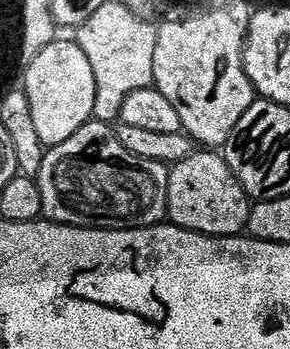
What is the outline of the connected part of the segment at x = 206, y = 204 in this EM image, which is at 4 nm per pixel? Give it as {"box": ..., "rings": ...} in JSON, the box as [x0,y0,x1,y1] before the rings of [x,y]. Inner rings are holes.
{"box":[168,149,253,235],"rings":[[[196,149],[186,161],[175,164],[168,173],[168,219],[175,226],[200,235],[245,234],[253,204],[240,179],[230,169],[223,154],[212,149]]]}

